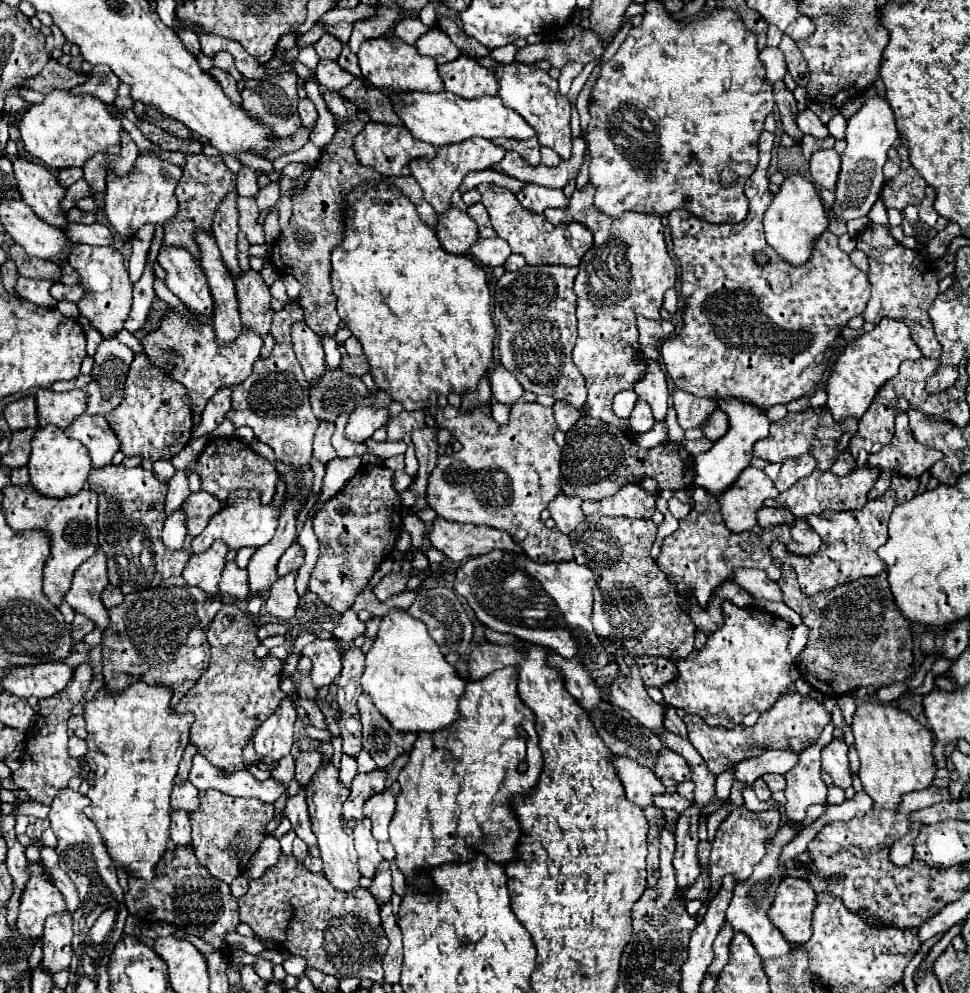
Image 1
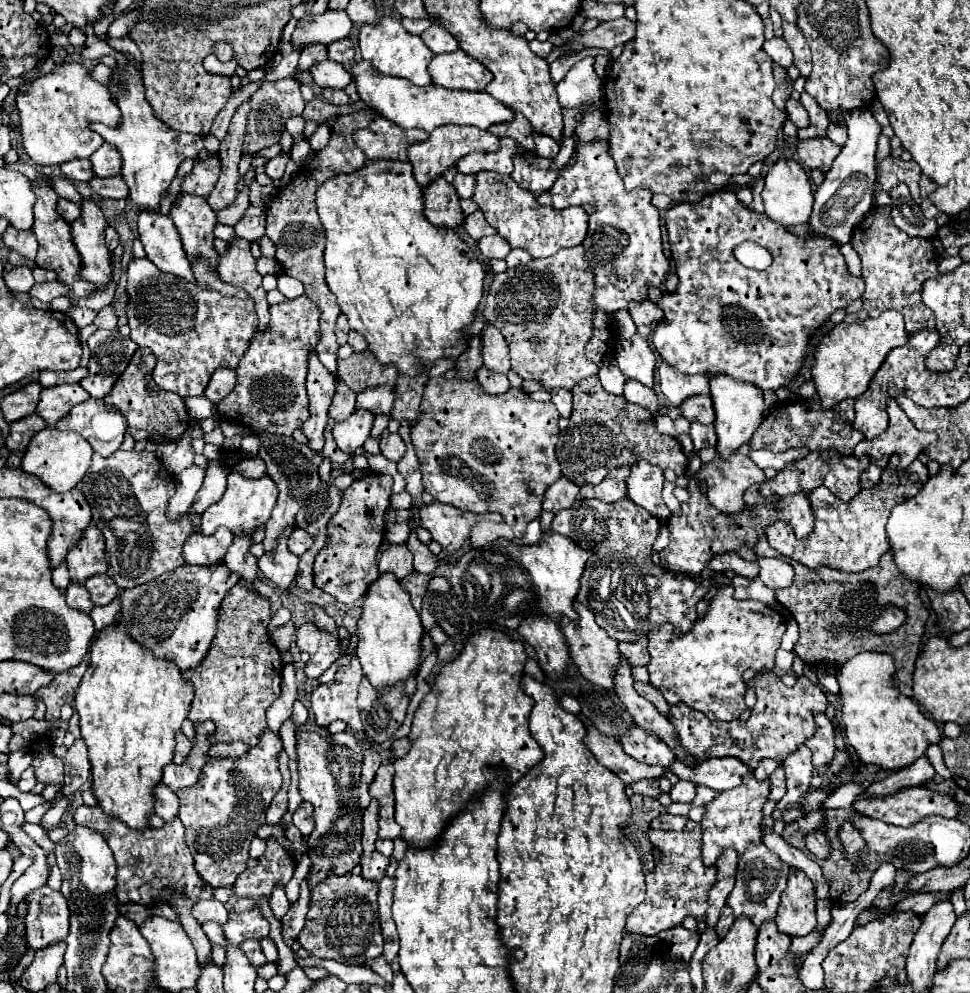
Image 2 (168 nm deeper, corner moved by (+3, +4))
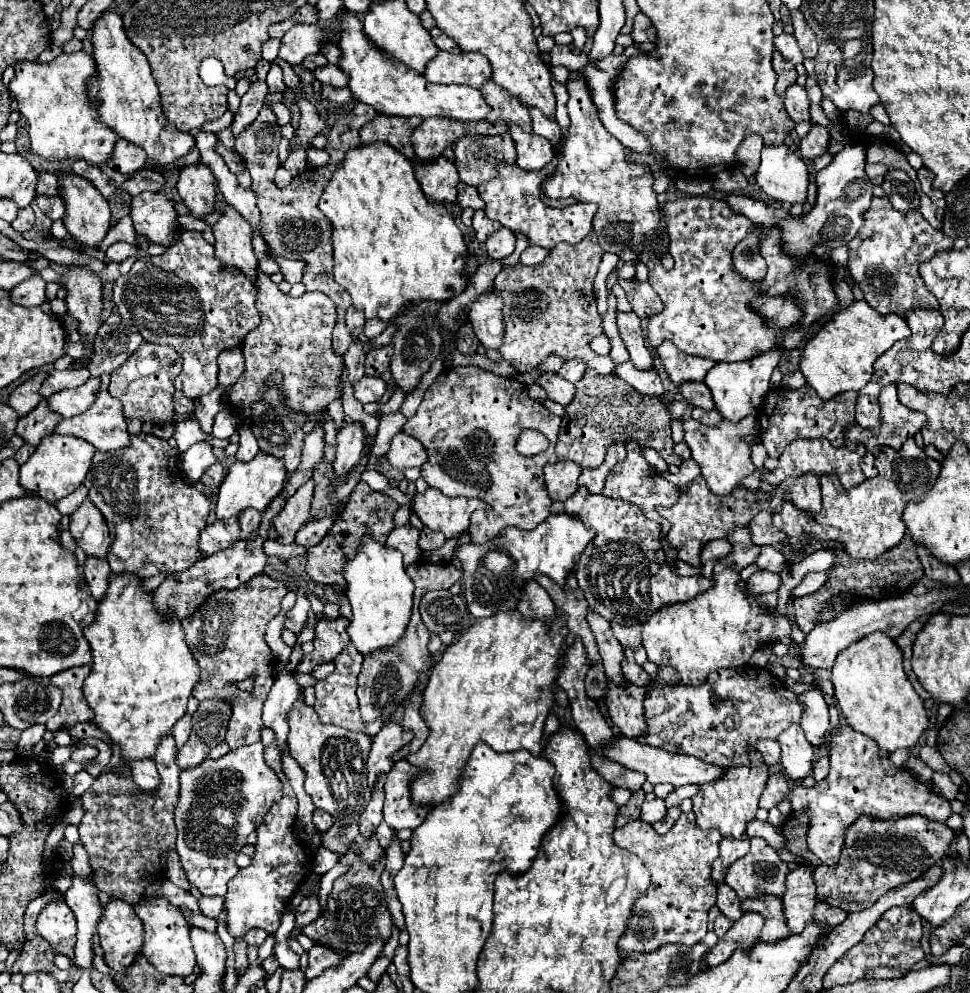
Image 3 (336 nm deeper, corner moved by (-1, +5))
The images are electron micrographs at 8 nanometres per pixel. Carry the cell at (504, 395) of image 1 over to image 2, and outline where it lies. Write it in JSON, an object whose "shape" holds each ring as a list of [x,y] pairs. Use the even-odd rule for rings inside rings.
{"shape":[[[488,324],[482,334],[482,358],[484,358],[484,366],[494,370],[494,372],[500,372],[500,374],[506,374],[510,370],[510,356],[508,356],[508,346],[506,346],[506,340],[504,336],[500,334],[500,330],[492,324]]]}

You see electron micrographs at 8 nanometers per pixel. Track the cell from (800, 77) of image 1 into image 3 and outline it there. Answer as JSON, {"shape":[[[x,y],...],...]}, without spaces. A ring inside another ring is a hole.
{"shape":[[[792,11],[792,25],[794,25],[794,37],[804,53],[806,59],[816,59],[816,53],[818,53],[818,41],[812,33],[812,29],[808,27],[808,23],[804,21],[802,13],[800,11]]]}

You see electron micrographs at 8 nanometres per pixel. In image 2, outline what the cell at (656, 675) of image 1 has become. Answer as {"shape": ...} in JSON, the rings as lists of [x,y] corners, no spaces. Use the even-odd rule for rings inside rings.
{"shape":[[[642,640],[636,642],[618,642],[620,654],[630,662],[630,666],[646,666],[648,664],[648,644]]]}

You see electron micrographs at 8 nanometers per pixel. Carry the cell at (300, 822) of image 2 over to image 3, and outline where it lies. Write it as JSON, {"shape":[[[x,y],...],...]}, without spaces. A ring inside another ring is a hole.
{"shape":[[[314,809],[314,825],[318,831],[326,831],[332,825],[332,817],[322,809]]]}

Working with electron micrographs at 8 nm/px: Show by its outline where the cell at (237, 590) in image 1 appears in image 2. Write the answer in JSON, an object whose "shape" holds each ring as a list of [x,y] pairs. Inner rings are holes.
{"shape":[[[250,534],[234,536],[234,542],[228,548],[228,554],[224,556],[226,566],[232,568],[232,572],[238,572],[248,582],[256,580],[256,572],[258,572],[258,558],[250,552],[250,546],[252,546]]]}

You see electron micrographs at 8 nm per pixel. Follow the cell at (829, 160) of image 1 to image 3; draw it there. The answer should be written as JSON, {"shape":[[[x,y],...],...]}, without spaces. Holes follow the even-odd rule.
{"shape":[[[812,125],[810,133],[800,141],[800,153],[804,159],[816,159],[828,153],[828,145],[830,145],[830,135],[826,127]]]}

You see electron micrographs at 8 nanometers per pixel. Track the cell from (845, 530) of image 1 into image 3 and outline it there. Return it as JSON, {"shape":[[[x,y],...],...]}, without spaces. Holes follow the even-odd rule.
{"shape":[[[908,439],[900,451],[884,447],[876,457],[876,467],[880,471],[878,477],[866,479],[860,487],[852,487],[848,491],[840,487],[840,481],[836,477],[820,477],[822,511],[804,513],[792,503],[784,503],[782,511],[774,515],[774,527],[786,533],[786,537],[790,539],[810,537],[816,541],[840,543],[852,559],[876,559],[884,555],[888,549],[896,547],[906,533],[900,515],[906,503],[912,499],[910,491],[918,491],[918,499],[922,499],[924,491],[932,489],[940,473],[940,463],[930,459],[924,449],[914,443],[914,439]]]}

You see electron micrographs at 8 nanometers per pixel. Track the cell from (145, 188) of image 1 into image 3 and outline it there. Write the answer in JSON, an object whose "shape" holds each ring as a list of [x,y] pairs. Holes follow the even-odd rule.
{"shape":[[[102,13],[96,23],[94,23],[94,33],[92,33],[92,45],[94,45],[94,59],[96,59],[96,69],[98,69],[98,79],[90,87],[88,97],[92,101],[98,101],[98,121],[118,133],[118,137],[132,141],[134,145],[140,145],[148,159],[144,169],[150,171],[160,171],[166,165],[178,163],[184,155],[188,155],[196,147],[196,137],[190,133],[178,131],[166,117],[160,105],[160,95],[158,95],[158,85],[152,77],[152,69],[132,45],[124,33],[122,27],[122,17],[118,13]]]}

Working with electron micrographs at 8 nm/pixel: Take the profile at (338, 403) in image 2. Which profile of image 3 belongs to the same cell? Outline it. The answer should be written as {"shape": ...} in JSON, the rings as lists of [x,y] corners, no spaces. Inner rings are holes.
{"shape":[[[354,343],[350,351],[344,355],[344,365],[348,369],[348,379],[352,385],[360,381],[360,377],[364,377],[364,357],[366,357],[366,351],[358,343]]]}

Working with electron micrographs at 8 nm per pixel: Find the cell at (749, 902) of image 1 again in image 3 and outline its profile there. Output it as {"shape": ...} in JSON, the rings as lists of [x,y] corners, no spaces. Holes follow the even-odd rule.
{"shape":[[[752,837],[750,853],[728,867],[724,881],[742,901],[766,895],[784,897],[788,871],[788,865],[762,837]]]}

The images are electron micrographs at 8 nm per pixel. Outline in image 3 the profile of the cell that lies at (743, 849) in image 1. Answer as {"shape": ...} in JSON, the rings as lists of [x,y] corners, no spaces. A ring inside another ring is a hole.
{"shape":[[[750,749],[750,765],[748,767],[732,767],[724,773],[722,779],[700,785],[700,791],[692,797],[696,823],[700,829],[718,829],[722,837],[736,837],[740,839],[748,827],[748,821],[754,821],[758,811],[758,799],[764,791],[764,785],[768,783],[768,767],[760,761],[762,757]]]}

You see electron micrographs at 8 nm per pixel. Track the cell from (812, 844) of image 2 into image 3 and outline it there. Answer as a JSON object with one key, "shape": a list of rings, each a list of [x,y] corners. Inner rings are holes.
{"shape":[[[848,725],[834,727],[830,745],[830,773],[814,787],[806,789],[796,785],[790,793],[790,803],[794,811],[806,811],[810,819],[808,827],[808,849],[826,865],[836,865],[840,851],[844,847],[846,829],[862,815],[876,819],[888,817],[908,817],[910,813],[920,813],[930,821],[946,821],[952,815],[950,801],[944,795],[934,793],[916,777],[912,777],[904,767],[890,763],[888,753],[854,731]]]}

